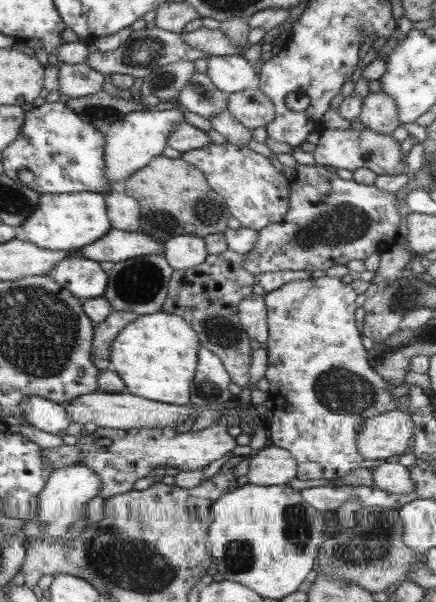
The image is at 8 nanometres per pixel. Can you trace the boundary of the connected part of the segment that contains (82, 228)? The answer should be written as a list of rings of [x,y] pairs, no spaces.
[[[78,192],[61,194],[39,194],[39,203],[31,215],[21,223],[25,241],[39,249],[71,252],[91,245],[109,231],[107,209],[100,193]]]

